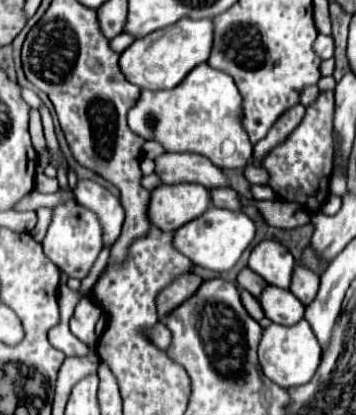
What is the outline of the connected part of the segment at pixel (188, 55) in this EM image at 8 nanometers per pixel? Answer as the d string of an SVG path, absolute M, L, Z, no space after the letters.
M181 18L173 26L167 26L163 30L155 30L147 34L145 38L135 40L119 58L119 68L123 76L137 84L139 88L147 90L163 90L177 86L197 64L207 62L209 52L213 46L213 22L211 18L201 20L189 20Z

